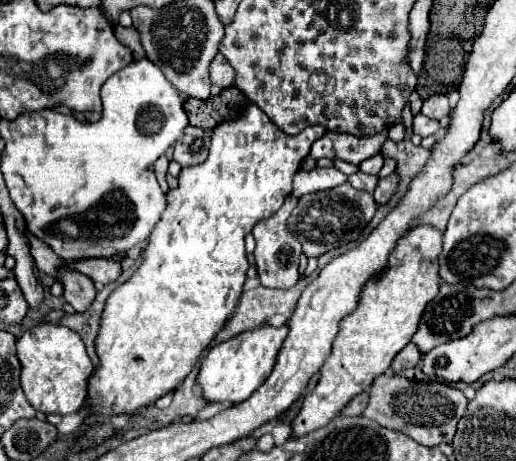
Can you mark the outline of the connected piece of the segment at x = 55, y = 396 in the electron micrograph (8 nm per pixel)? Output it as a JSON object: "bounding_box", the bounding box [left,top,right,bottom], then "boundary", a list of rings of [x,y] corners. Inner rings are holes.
{"bounding_box":[16,323,92,415],"boundary":[[[38,323],[30,327],[16,343],[18,359],[22,365],[20,383],[24,395],[36,411],[70,415],[80,411],[86,401],[86,379],[92,373],[92,361],[80,335],[64,325]]]}

